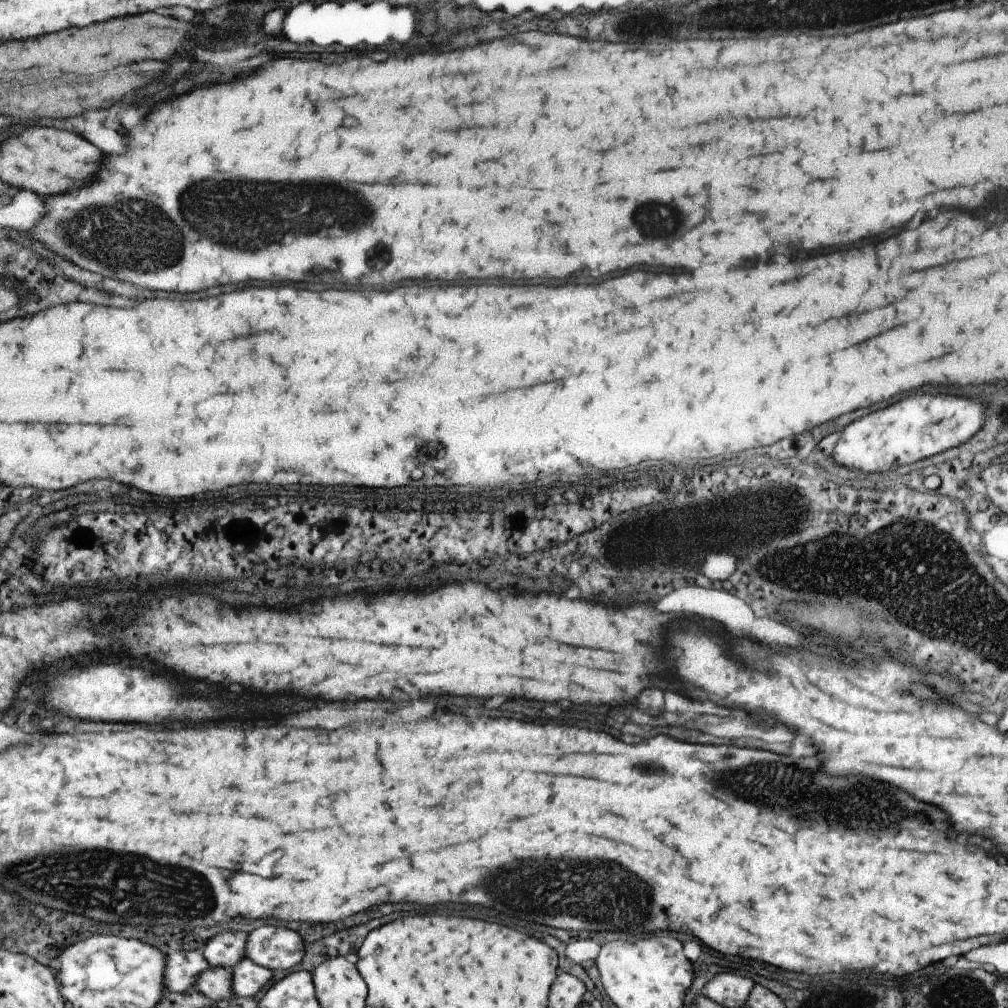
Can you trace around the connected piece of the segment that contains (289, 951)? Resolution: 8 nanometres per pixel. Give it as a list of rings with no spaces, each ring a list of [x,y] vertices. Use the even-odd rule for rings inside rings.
[[[261,926],[248,934],[244,956],[252,963],[272,970],[289,970],[299,964],[305,952],[301,936],[287,928]]]

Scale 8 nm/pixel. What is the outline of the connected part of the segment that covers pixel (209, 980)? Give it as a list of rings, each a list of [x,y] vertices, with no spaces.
[[[209,967],[199,977],[195,990],[203,992],[214,1001],[235,997],[233,971],[225,967]]]

